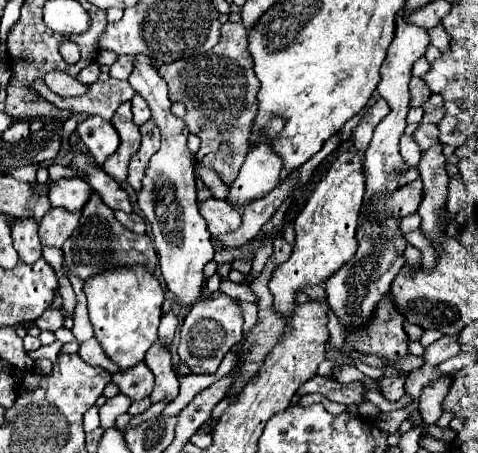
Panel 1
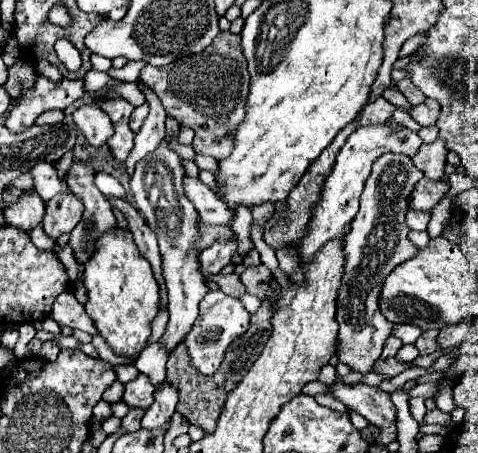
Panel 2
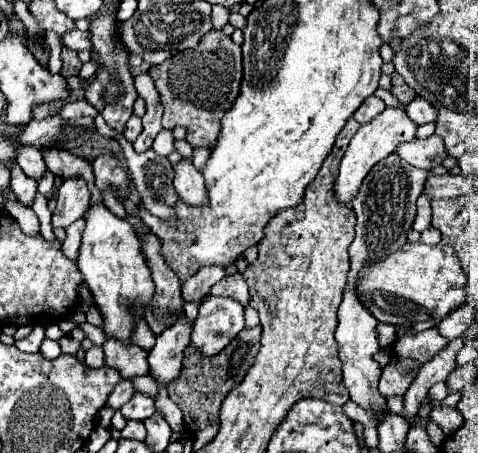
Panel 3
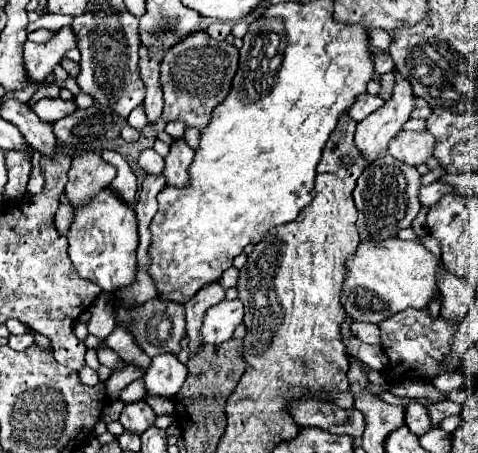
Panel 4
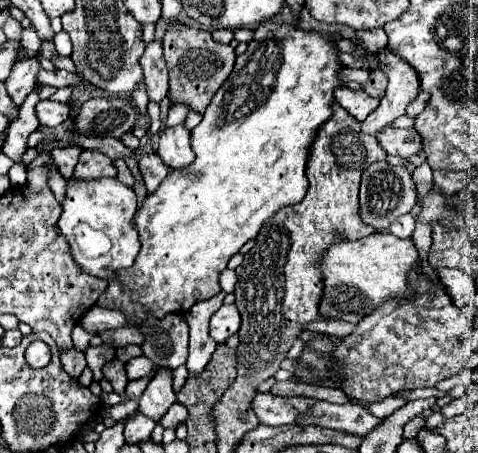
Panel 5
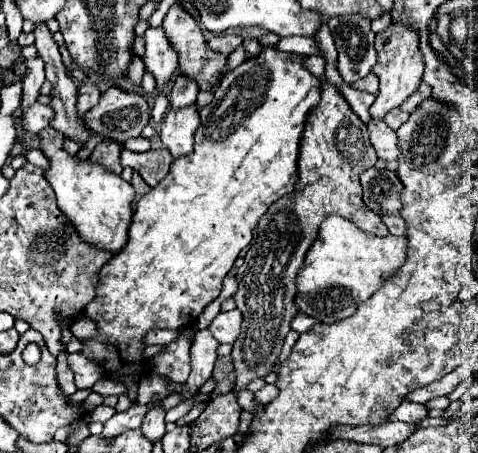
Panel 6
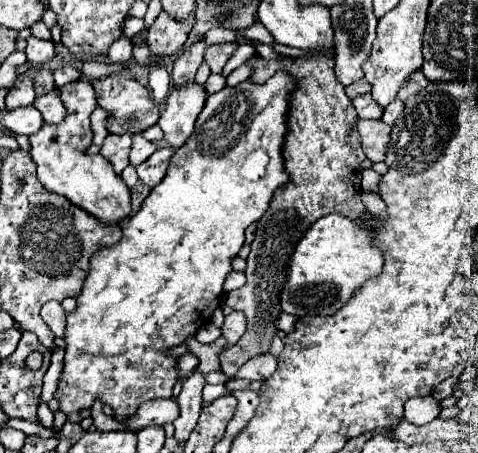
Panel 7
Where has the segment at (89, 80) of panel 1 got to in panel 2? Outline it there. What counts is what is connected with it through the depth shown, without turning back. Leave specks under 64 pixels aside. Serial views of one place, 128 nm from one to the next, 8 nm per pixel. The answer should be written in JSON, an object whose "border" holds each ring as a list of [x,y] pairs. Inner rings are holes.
{"border":[[[38,74],[32,88],[22,90],[20,98],[12,106],[6,116],[6,128],[12,132],[22,132],[30,128],[30,124],[48,108],[68,108],[84,94],[82,80],[62,78],[60,82],[52,82],[46,76]]]}

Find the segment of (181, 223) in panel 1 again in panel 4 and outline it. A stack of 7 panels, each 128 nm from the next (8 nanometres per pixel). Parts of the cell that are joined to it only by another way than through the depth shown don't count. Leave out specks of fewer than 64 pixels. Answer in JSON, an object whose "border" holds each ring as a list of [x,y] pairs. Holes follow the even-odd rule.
{"border":[[[144,150],[140,154],[140,160],[138,164],[144,168],[144,172],[148,174],[162,174],[162,168],[164,168],[164,158],[156,152],[156,150]],[[160,354],[156,356],[156,360],[152,360],[150,368],[144,374],[146,392],[152,396],[164,396],[174,400],[186,380],[186,372],[186,366],[180,364],[176,356]]]}

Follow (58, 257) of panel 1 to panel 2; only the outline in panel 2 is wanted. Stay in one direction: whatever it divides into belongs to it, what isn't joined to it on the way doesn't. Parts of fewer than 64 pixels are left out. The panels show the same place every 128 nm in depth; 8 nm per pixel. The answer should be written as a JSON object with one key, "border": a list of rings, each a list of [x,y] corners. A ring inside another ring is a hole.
{"border":[[[38,224],[36,228],[30,230],[30,240],[32,240],[32,244],[34,244],[36,248],[40,248],[40,250],[50,250],[50,248],[54,248],[54,240],[52,240],[46,232],[42,232],[42,224]]]}

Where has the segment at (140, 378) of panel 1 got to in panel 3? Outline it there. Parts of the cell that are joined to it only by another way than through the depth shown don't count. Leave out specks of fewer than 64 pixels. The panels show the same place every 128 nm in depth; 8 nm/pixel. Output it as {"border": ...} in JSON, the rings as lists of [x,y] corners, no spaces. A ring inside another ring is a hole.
{"border":[[[136,392],[134,398],[120,408],[120,412],[122,412],[122,416],[124,416],[126,420],[144,422],[146,418],[150,418],[150,416],[156,412],[156,408],[154,408],[154,400],[152,400],[152,398],[148,398],[146,394]]]}

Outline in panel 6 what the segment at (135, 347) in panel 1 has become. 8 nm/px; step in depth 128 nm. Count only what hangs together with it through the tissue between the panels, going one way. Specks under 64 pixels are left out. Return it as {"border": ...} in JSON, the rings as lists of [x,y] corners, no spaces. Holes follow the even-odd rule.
{"border":[[[44,128],[38,136],[40,136],[40,150],[50,160],[44,178],[56,192],[60,210],[66,214],[68,222],[76,228],[80,238],[116,254],[128,242],[126,236],[128,236],[128,226],[132,218],[132,200],[134,200],[132,184],[124,182],[120,176],[112,174],[100,164],[72,158],[64,150],[66,136],[62,132],[54,128]]]}

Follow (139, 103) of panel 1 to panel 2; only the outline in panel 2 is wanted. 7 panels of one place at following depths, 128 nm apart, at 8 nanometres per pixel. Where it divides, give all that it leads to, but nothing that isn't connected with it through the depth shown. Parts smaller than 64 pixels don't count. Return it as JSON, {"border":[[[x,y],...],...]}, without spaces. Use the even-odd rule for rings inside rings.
{"border":[[[142,104],[142,106],[134,108],[134,112],[130,116],[130,130],[138,132],[142,128],[142,122],[144,122],[146,116],[148,116],[148,104]]]}

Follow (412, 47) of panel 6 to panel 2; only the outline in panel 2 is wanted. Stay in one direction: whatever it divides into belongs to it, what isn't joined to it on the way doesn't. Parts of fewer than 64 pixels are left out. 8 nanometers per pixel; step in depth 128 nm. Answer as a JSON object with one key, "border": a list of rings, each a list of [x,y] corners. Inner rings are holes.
{"border":[[[390,122],[384,124],[376,124],[376,126],[360,126],[350,138],[348,142],[342,146],[340,154],[336,156],[336,164],[332,174],[328,176],[324,188],[322,188],[322,200],[316,204],[314,208],[314,216],[308,224],[308,234],[302,240],[300,246],[300,254],[304,260],[310,260],[320,246],[324,246],[328,240],[332,238],[342,238],[346,234],[346,224],[350,224],[358,212],[358,198],[360,192],[364,188],[364,180],[370,176],[370,168],[374,164],[374,160],[384,154],[384,152],[400,152],[406,156],[412,156],[418,152],[418,148],[422,146],[422,140],[416,132],[408,130],[408,128],[400,128],[396,132],[390,130]]]}

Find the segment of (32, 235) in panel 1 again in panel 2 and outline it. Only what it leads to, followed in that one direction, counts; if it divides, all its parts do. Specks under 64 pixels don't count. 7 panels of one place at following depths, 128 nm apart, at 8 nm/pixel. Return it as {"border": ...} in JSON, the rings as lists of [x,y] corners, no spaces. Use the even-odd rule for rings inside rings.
{"border":[[[34,188],[24,190],[18,202],[4,204],[4,220],[10,226],[16,226],[20,230],[32,230],[36,224],[40,224],[44,216],[44,202],[40,200],[38,192]]]}

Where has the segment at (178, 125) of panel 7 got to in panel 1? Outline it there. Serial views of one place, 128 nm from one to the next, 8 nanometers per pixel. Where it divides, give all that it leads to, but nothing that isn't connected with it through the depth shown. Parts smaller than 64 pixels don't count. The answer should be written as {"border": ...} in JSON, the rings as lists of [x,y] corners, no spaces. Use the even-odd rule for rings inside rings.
{"border":[[[214,196],[212,198],[206,198],[206,200],[200,200],[198,202],[198,208],[200,208],[200,214],[204,216],[206,226],[208,226],[208,232],[212,236],[232,232],[242,222],[242,216],[240,216],[238,210],[234,210],[228,202],[218,200]]]}

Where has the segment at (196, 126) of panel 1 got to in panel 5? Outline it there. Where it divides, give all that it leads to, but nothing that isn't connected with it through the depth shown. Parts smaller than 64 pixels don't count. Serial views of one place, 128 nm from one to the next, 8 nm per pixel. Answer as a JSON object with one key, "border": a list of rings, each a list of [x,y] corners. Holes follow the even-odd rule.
{"border":[[[172,22],[166,26],[166,34],[162,38],[164,46],[164,58],[170,70],[170,98],[172,102],[186,102],[190,110],[204,112],[210,104],[212,96],[218,92],[218,88],[224,84],[224,80],[230,76],[234,68],[234,48],[224,46],[212,40],[210,32],[184,26],[178,22]]]}

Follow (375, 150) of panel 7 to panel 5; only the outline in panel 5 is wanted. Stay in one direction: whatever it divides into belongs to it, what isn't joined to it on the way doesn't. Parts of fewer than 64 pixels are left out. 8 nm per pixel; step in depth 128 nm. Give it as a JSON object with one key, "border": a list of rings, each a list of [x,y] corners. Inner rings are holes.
{"border":[[[386,126],[376,134],[376,140],[388,154],[402,156],[402,158],[418,154],[418,150],[422,148],[422,138],[414,128],[400,130],[400,128]]]}

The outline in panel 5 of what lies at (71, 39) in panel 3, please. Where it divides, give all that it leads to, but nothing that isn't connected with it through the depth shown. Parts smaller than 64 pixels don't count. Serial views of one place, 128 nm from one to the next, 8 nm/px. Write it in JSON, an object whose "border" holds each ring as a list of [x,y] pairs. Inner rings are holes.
{"border":[[[36,56],[16,60],[16,64],[12,68],[12,74],[6,80],[8,96],[12,98],[12,104],[16,108],[24,102],[24,98],[28,96],[28,92],[32,92],[32,88],[36,86],[36,74],[38,74],[38,70],[40,70],[40,64],[38,64]]]}

